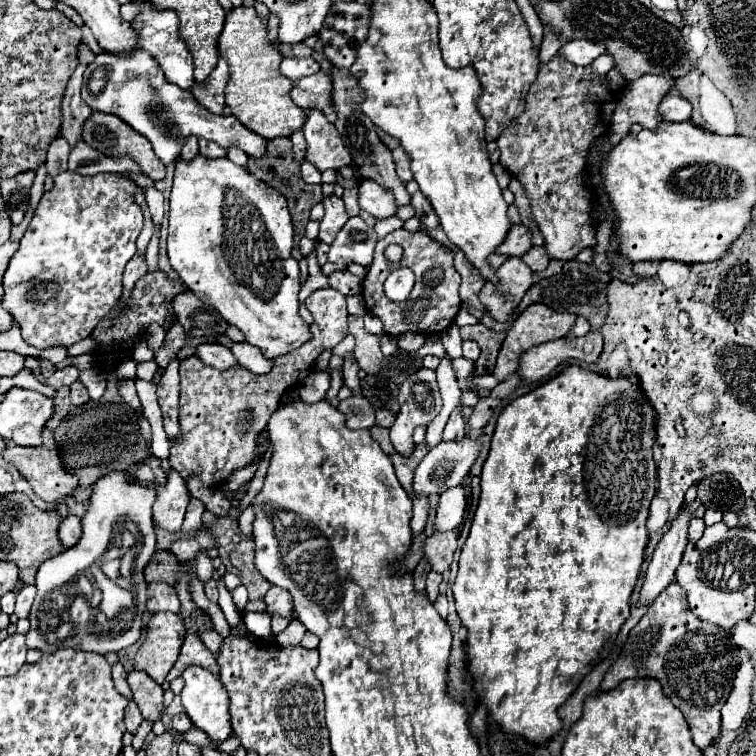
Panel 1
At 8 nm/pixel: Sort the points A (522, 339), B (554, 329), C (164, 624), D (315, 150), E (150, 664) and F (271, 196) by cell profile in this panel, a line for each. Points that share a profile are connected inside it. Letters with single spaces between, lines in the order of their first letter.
A B
C E
D
F

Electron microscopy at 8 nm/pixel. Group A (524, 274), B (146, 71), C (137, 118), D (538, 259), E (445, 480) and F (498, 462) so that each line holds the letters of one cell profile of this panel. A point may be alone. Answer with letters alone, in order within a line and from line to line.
A
B C
D
E
F

